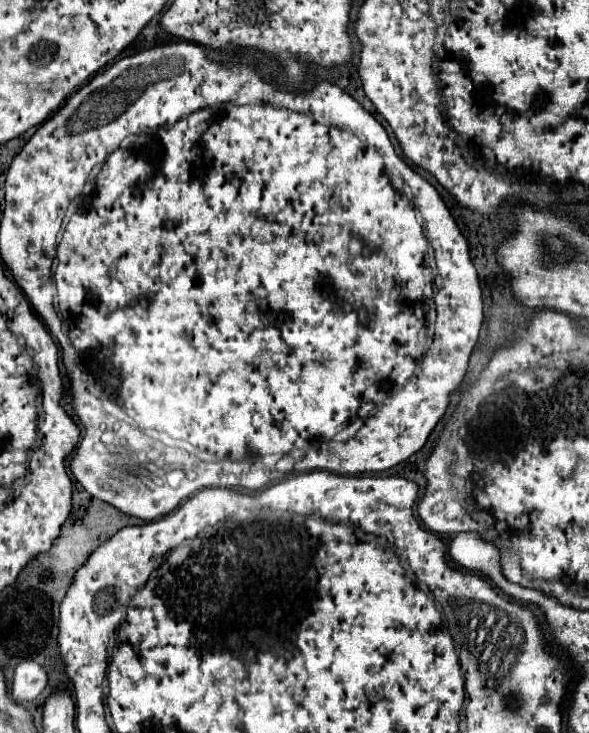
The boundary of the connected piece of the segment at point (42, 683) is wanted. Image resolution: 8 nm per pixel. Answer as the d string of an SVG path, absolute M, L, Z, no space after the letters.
M23 660L15 668L11 696L15 702L29 702L37 698L47 686L47 672L35 660Z

